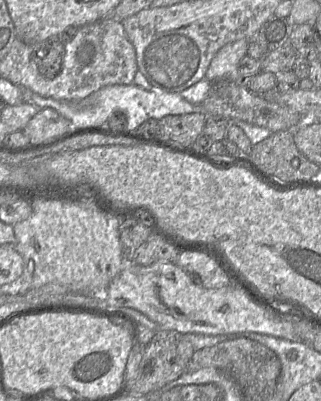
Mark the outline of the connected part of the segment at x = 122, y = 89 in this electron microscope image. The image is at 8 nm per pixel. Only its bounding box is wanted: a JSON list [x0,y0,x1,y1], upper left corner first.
[21,83,205,131]

